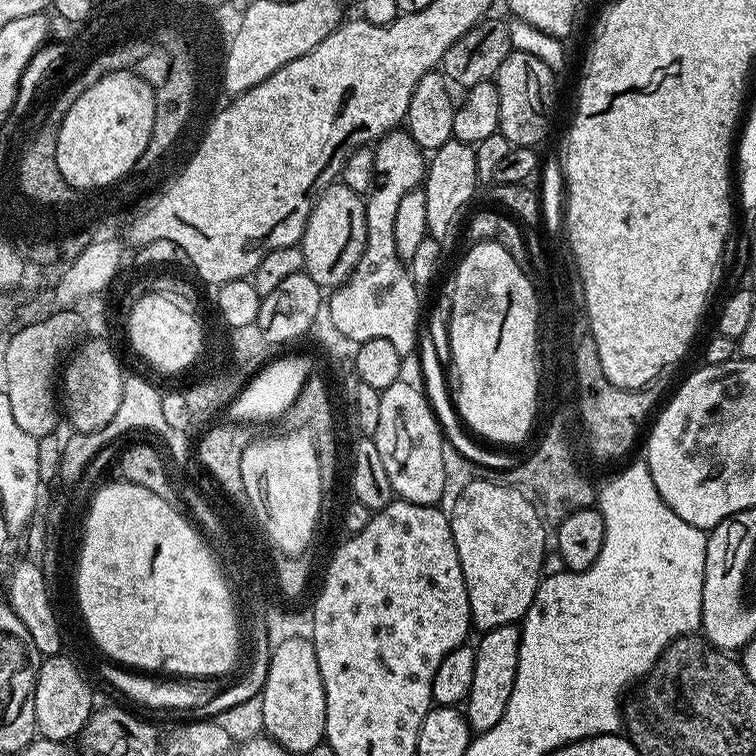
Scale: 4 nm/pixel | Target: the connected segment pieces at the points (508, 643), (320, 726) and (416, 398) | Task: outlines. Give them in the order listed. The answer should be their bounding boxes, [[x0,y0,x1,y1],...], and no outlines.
[[466,624,520,734],[263,634,326,754],[374,378,446,505]]

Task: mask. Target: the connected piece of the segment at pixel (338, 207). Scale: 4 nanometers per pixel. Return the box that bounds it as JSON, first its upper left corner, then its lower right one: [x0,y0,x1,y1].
[298,182,366,290]

